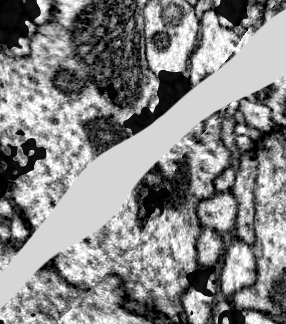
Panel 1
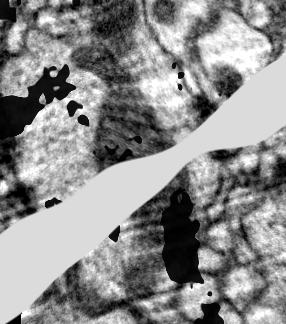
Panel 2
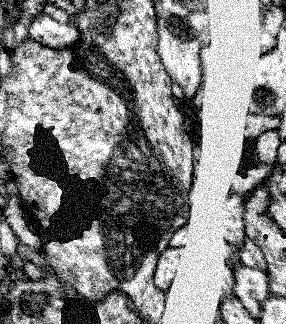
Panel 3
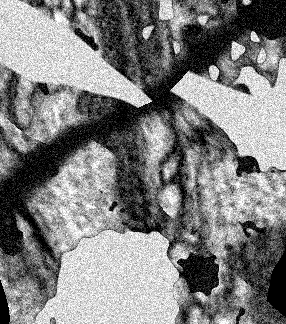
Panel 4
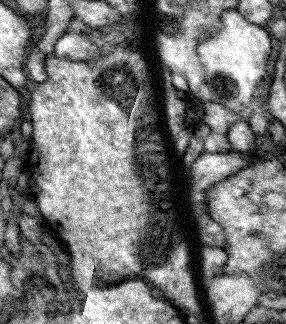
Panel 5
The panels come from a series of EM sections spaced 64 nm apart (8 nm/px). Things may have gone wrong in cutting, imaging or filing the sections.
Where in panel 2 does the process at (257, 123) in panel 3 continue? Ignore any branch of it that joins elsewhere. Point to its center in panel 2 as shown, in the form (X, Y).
(248, 160)

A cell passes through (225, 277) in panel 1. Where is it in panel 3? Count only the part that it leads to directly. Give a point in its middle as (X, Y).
(252, 284)

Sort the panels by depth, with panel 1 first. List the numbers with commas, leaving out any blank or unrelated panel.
1, 4, 2, 5, 3

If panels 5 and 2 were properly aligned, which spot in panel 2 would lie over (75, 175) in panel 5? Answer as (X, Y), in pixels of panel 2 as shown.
(48, 140)

